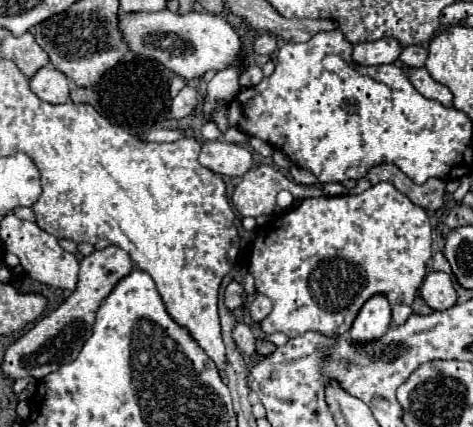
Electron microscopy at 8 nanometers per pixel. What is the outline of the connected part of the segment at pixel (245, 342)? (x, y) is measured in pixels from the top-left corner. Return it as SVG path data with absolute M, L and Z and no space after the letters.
M240 322L240 324L234 328L232 336L234 336L236 346L238 346L244 354L248 354L248 356L256 356L256 346L254 346L256 338L254 338L252 330L250 330L246 324L242 324L242 322Z

